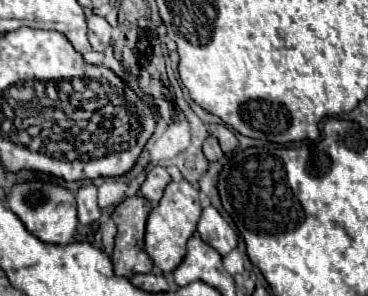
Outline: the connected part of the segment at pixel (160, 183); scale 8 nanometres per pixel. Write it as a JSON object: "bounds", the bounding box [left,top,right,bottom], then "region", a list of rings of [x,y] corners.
{"bounds":[141,166,171,206],"region":[[[155,166],[149,170],[149,174],[141,186],[141,192],[155,206],[163,198],[163,192],[169,182],[171,182],[171,176],[167,174],[167,170],[163,166]]]}

